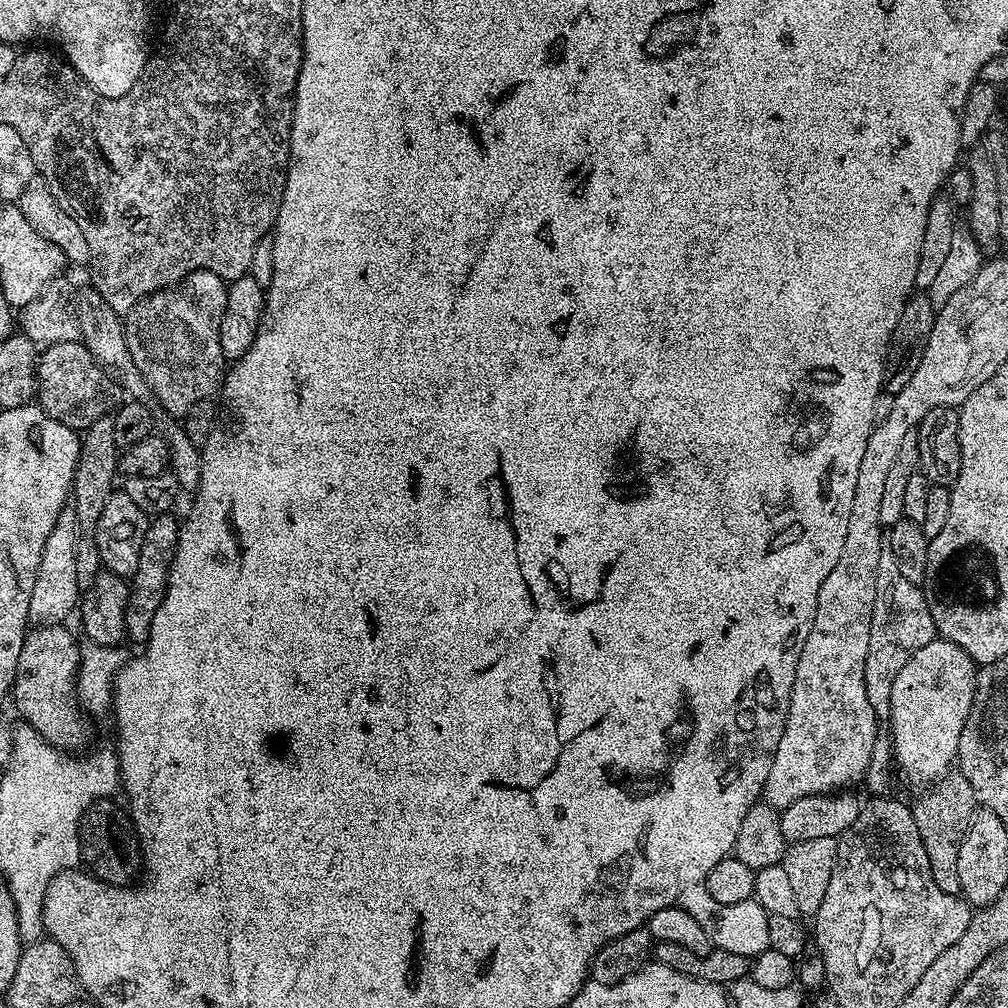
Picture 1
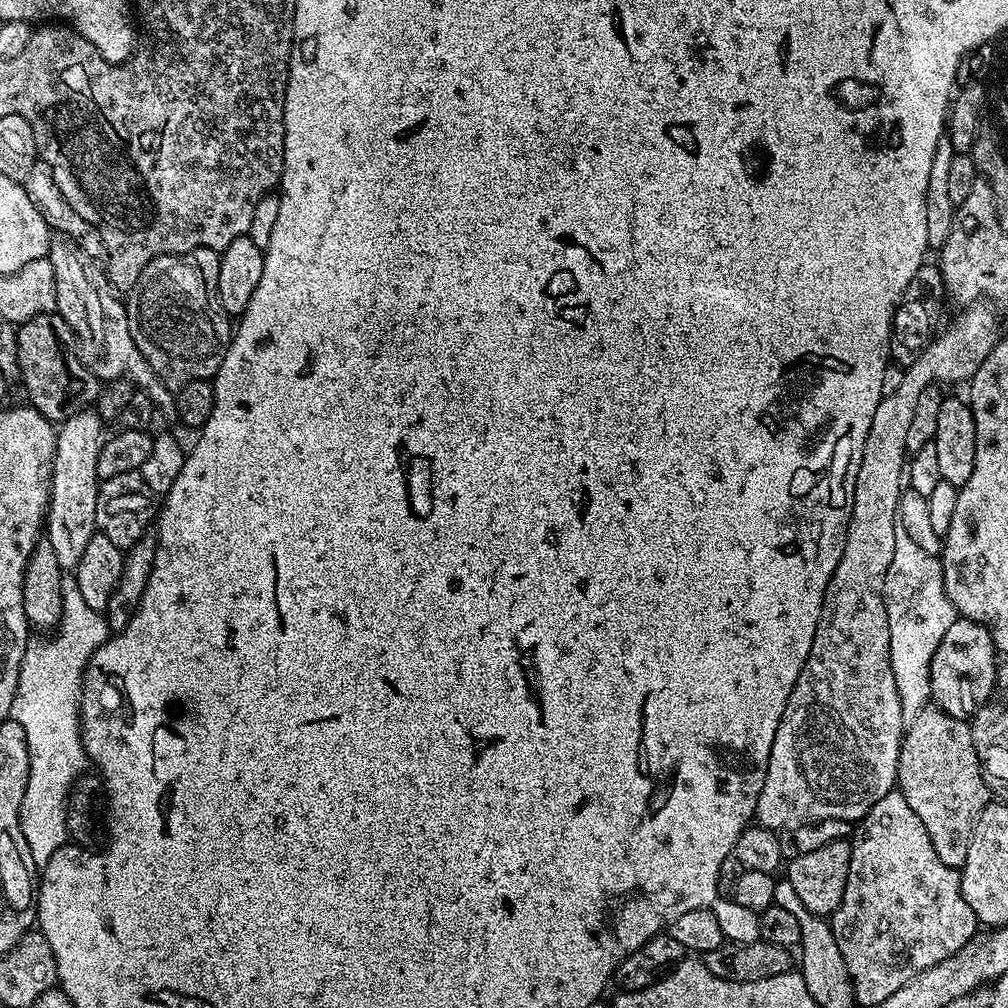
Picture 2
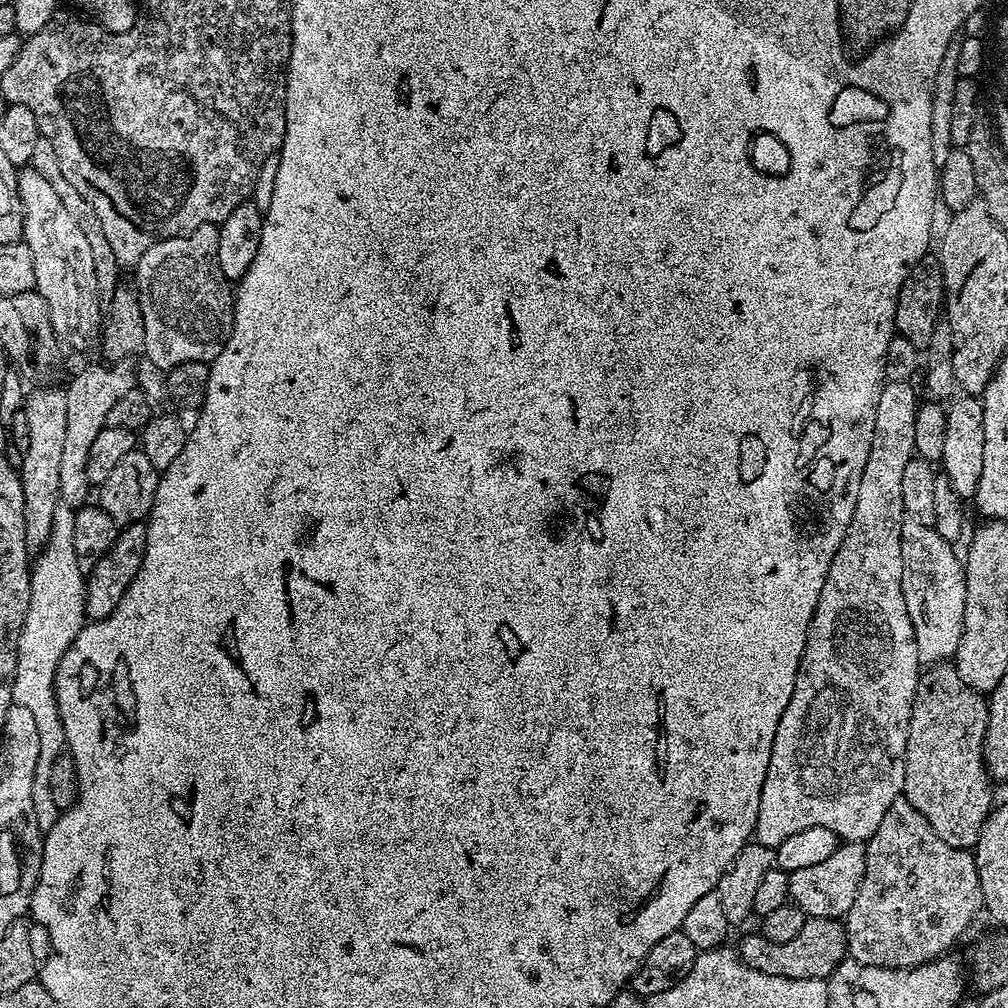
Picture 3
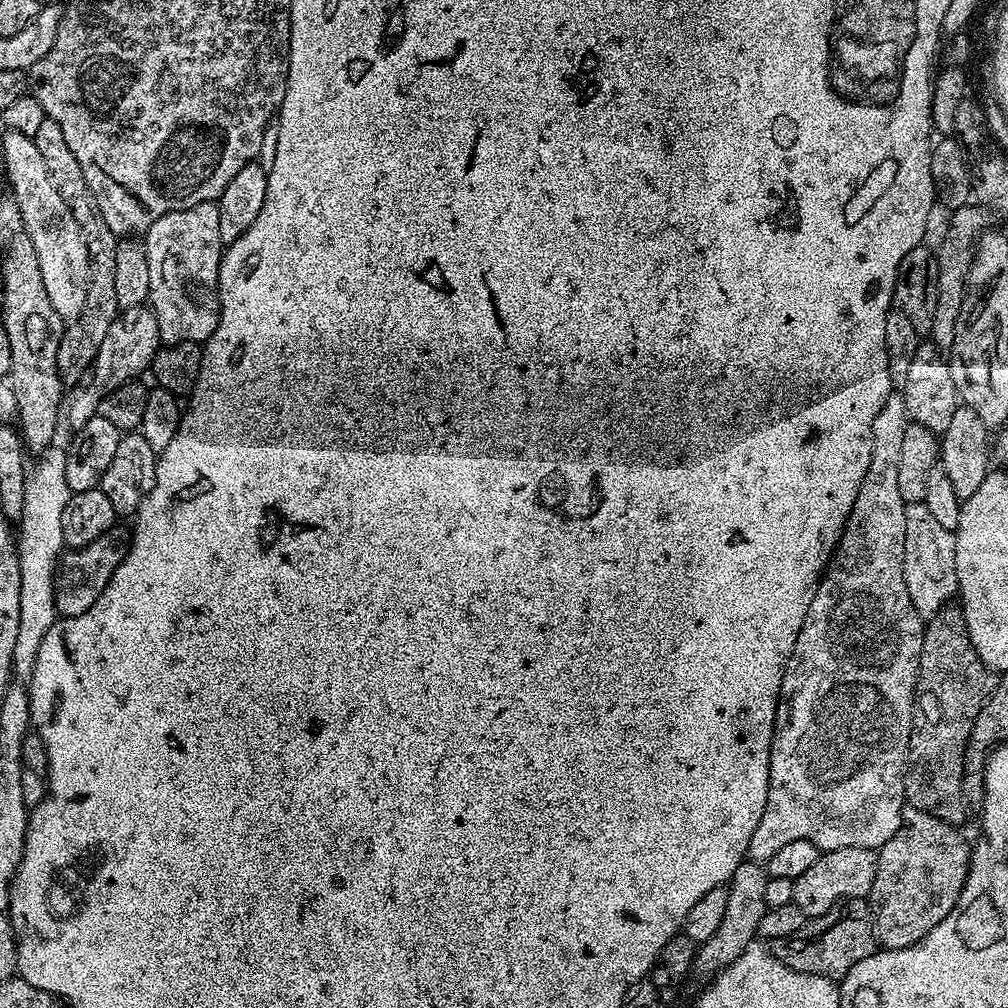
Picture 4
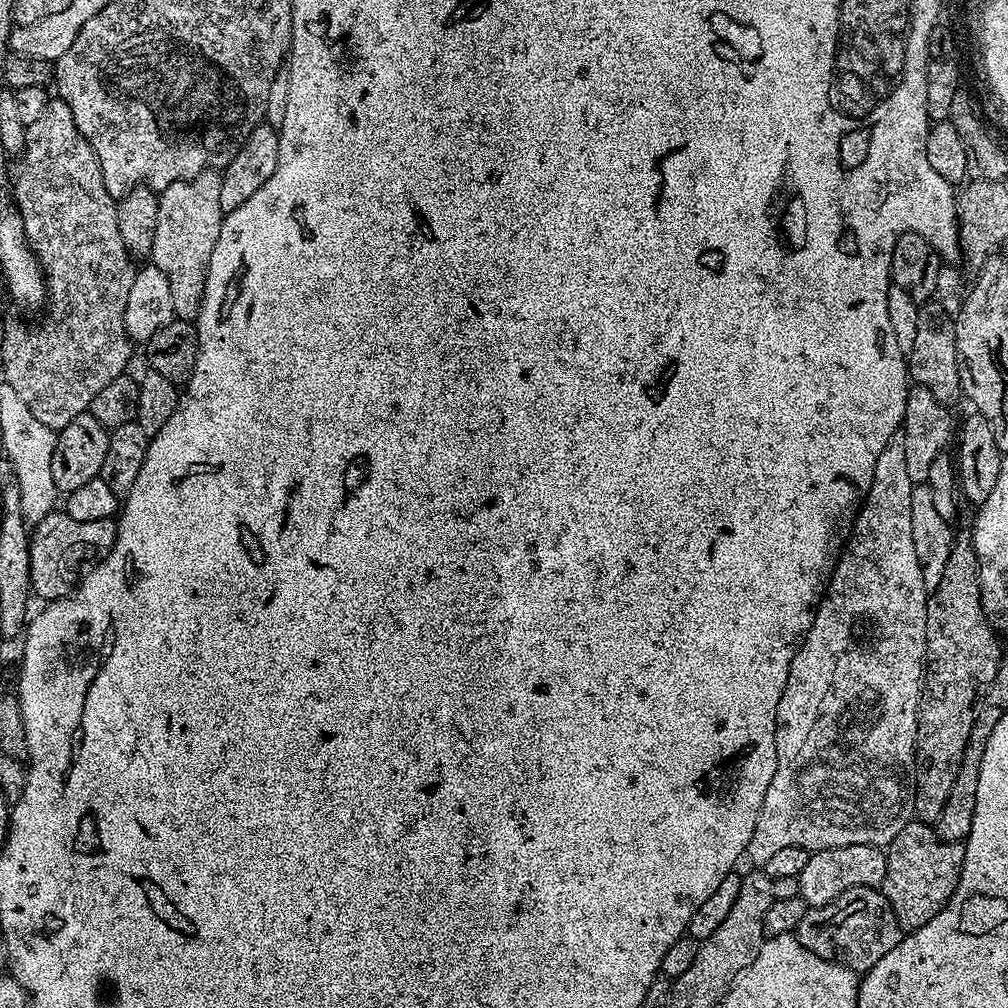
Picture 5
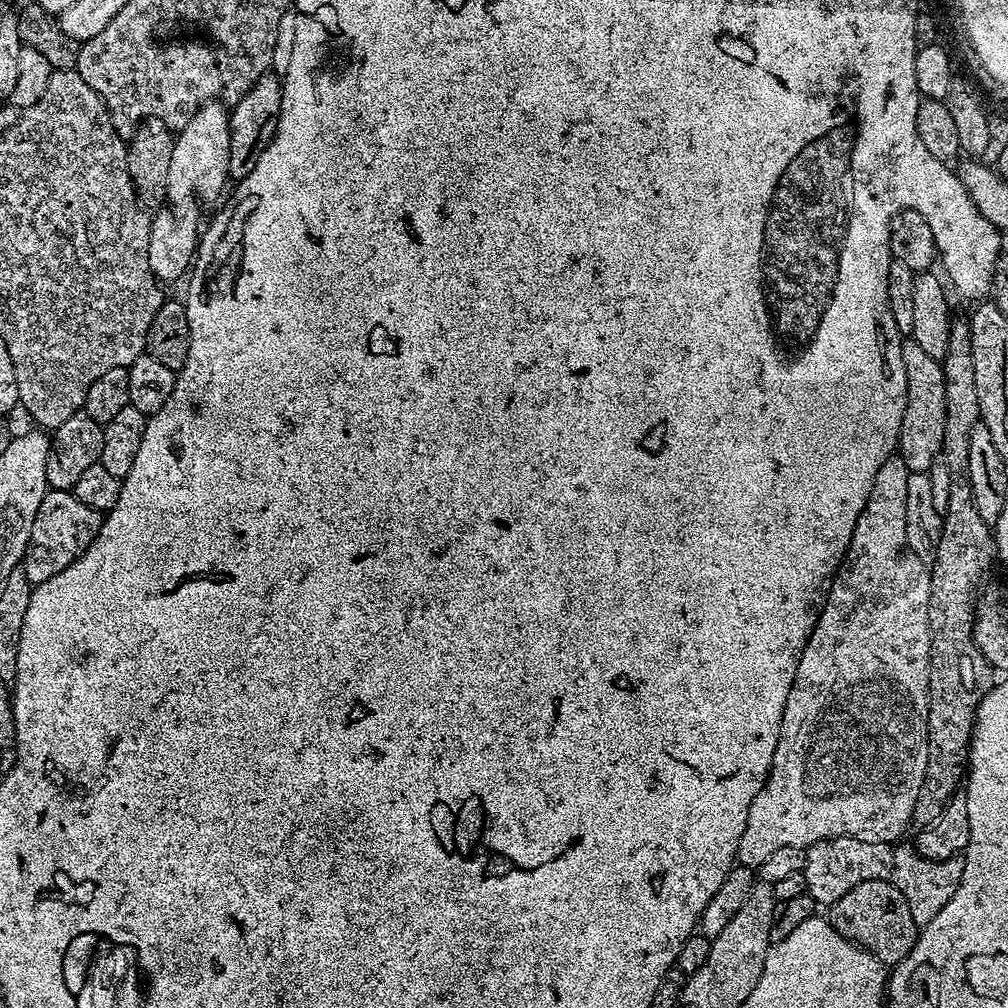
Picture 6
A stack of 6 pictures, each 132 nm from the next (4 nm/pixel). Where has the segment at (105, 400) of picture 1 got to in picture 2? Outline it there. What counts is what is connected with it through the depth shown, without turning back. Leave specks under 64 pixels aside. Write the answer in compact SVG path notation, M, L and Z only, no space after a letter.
M45 314L30 318L16 328L17 336L17 364L20 367L20 380L28 391L31 407L37 408L47 420L63 422L74 414L91 409L100 397L101 381L96 379L86 366L82 366L80 355L76 353L76 336L70 326L59 314Z

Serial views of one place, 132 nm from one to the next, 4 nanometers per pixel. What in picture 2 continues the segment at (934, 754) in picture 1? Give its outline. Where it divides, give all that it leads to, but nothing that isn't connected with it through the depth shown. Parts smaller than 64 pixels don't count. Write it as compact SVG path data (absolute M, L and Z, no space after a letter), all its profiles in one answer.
M957 618L954 626L946 630L942 642L938 644L930 666L931 699L935 707L959 720L968 720L975 716L992 697L992 689L996 687L997 667L996 644L992 641L988 629L983 624Z

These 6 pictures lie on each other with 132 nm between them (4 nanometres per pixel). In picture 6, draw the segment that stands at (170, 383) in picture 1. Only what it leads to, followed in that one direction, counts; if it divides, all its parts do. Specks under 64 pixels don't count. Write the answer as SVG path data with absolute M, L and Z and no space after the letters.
M219 102L204 104L192 115L190 122L175 133L176 145L170 154L170 178L168 200L188 200L197 196L200 200L221 199L224 183L229 183L230 162L230 112Z

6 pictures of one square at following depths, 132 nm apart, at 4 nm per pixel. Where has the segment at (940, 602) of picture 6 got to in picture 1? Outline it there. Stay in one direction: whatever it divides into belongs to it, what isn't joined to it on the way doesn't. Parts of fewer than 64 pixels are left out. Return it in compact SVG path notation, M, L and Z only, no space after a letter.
M959 774L941 776L932 790L929 796L911 805L912 813L918 822L918 834L922 834L922 846L926 846L926 858L930 858L930 874L934 874L934 882L941 890L946 890L946 894L960 896L962 881L958 878L958 850L972 814L978 808L976 795L970 790L968 779Z

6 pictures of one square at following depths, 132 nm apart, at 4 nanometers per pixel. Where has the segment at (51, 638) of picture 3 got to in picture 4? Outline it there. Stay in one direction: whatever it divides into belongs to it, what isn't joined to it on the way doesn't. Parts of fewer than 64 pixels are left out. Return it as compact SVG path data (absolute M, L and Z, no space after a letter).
M49 446L39 453L40 461L31 465L25 482L25 501L18 519L18 551L20 554L20 613L18 614L18 638L14 642L12 671L15 679L28 682L32 679L34 662L38 658L38 646L46 638L46 630L58 619L56 610L56 566L65 551L62 534L62 510L72 497L66 482L66 451L63 447Z

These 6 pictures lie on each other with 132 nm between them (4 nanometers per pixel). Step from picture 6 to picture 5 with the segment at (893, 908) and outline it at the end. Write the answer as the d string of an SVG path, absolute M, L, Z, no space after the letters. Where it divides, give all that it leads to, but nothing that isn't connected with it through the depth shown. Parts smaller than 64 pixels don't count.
M854 886L826 906L809 908L802 922L798 922L794 935L802 946L814 954L863 974L872 969L878 958L886 958L886 954L898 946L902 939L902 929L880 888Z

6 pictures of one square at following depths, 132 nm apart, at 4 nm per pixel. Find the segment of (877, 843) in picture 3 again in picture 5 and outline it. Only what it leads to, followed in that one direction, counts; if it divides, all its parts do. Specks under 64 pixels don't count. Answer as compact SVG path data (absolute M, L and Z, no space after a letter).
M910 822L886 846L886 878L884 896L894 910L901 929L926 926L934 914L946 906L958 886L958 878L966 871L966 848L959 840L942 840L928 822Z

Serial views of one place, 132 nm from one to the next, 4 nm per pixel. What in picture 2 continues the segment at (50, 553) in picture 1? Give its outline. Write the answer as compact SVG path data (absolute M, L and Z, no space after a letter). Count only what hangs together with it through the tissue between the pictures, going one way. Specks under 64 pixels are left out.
M85 410L66 418L56 434L56 453L52 459L52 484L48 488L46 538L54 546L61 570L75 570L90 538L97 535L96 507L102 483L96 467L102 421L95 411Z

